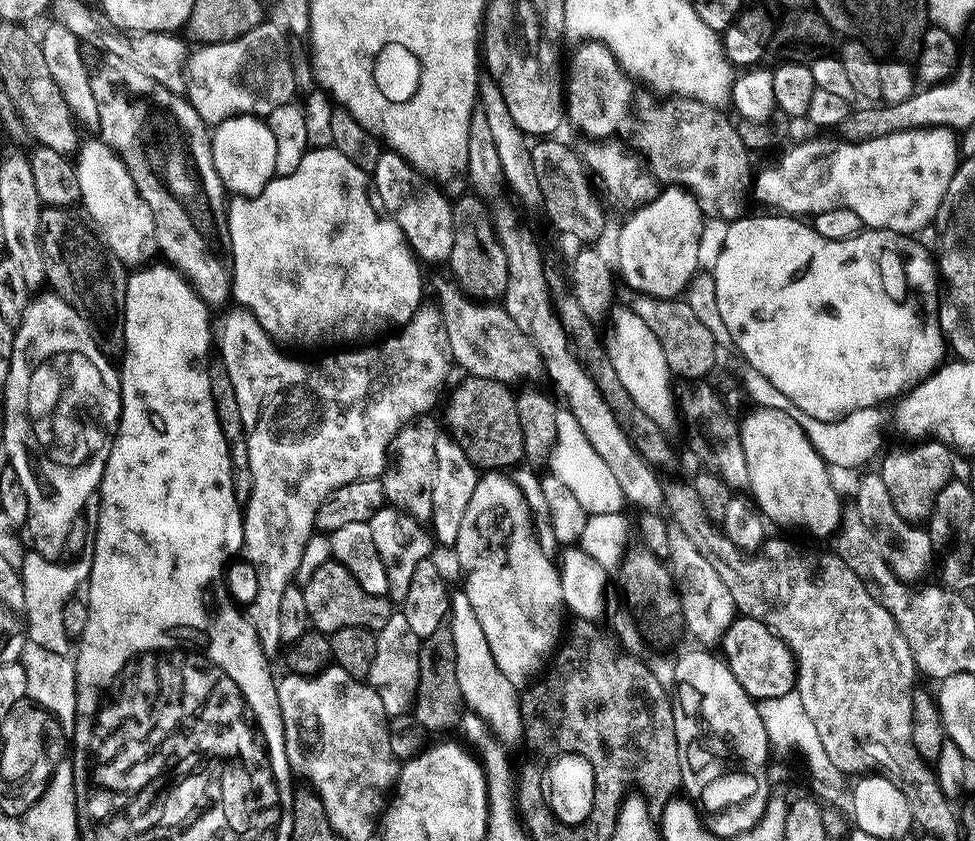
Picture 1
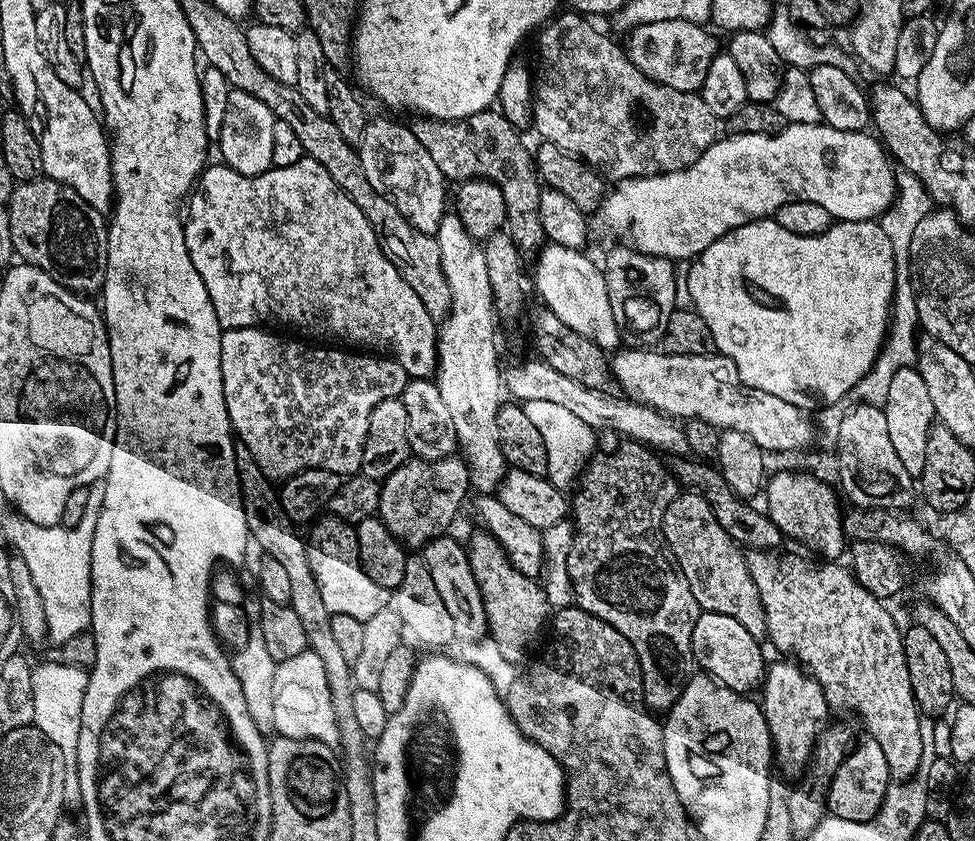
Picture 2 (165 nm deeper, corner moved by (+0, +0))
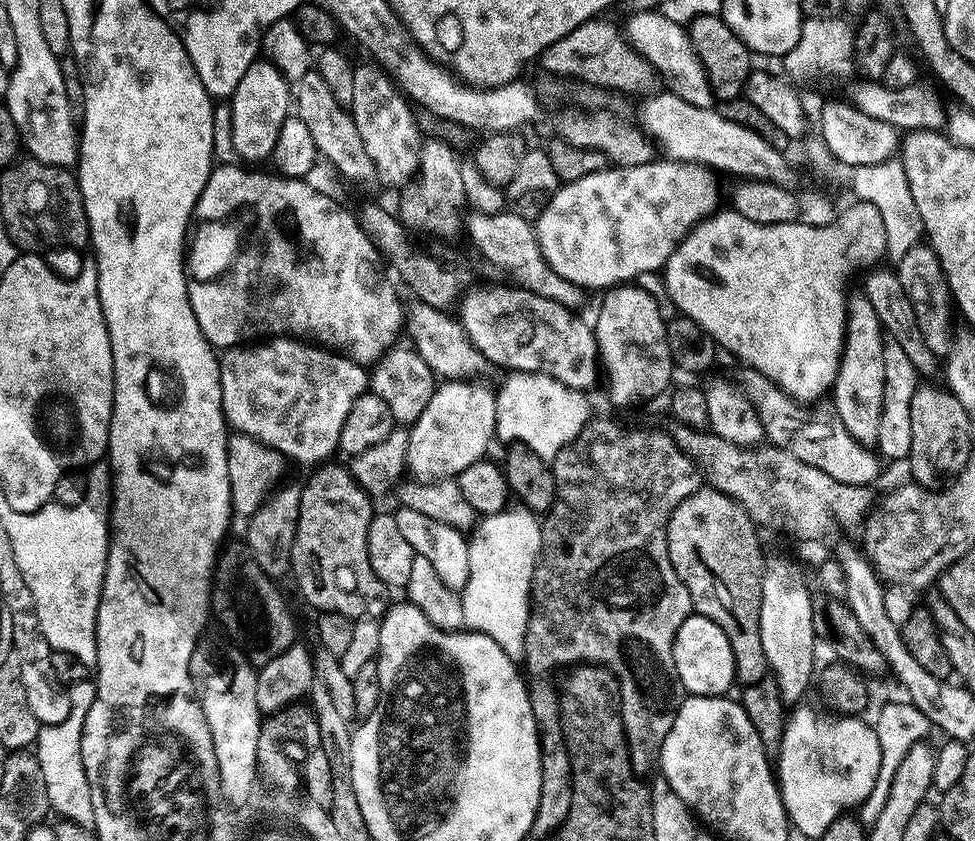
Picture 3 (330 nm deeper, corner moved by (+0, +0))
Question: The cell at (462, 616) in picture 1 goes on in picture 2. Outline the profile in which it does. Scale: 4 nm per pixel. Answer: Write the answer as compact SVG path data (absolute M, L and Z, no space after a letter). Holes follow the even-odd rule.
M452 534L437 536L423 545L422 555L426 562L426 570L434 578L434 587L438 590L450 618L454 622L454 634L461 645L475 644L488 636L488 619L486 606L482 602L482 594L472 567L468 561L468 550L463 543L452 537Z

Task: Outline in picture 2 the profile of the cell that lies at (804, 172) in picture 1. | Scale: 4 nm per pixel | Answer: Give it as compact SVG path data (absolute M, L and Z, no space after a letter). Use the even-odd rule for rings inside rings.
M788 124L777 136L770 134L728 134L718 138L705 150L697 160L682 170L663 172L657 176L641 176L633 180L622 180L615 185L616 188L607 193L603 204L600 205L599 215L604 215L604 224L612 232L628 232L631 247L639 250L646 256L664 257L671 262L688 262L702 254L706 246L710 246L718 238L725 236L730 230L738 230L738 226L746 226L755 220L767 220L775 217L776 212L786 202L801 200L802 202L815 202L817 206L823 206L830 210L830 214L837 221L842 220L876 220L883 216L896 197L896 178L890 157L883 144L871 131L851 132L850 130L834 130L829 124Z

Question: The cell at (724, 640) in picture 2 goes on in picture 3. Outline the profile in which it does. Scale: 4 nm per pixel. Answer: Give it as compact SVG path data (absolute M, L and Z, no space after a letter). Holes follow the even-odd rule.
M693 614L678 626L678 634L674 638L674 670L678 670L680 687L690 696L722 696L733 691L736 682L736 671L734 670L733 651L730 650L730 640L726 638L726 632L718 622L710 618Z

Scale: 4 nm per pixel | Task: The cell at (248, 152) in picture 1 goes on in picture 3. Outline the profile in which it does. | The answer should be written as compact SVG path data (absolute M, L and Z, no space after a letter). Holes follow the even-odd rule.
M258 58L254 61L230 98L234 150L241 161L267 161L271 157L274 142L278 142L278 130L282 130L282 122L288 119L293 104L294 96L290 91L290 81L272 65L271 60Z

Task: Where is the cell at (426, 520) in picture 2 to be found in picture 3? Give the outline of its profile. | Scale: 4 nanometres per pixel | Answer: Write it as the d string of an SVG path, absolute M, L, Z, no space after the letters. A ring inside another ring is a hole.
M479 379L450 380L441 383L436 393L426 404L426 410L416 419L415 424L407 429L408 433L408 462L409 473L413 472L415 479L420 482L434 480L450 480L460 475L466 466L474 466L474 462L485 459L489 455L488 447L494 444L496 435L496 392L486 385L479 384Z

